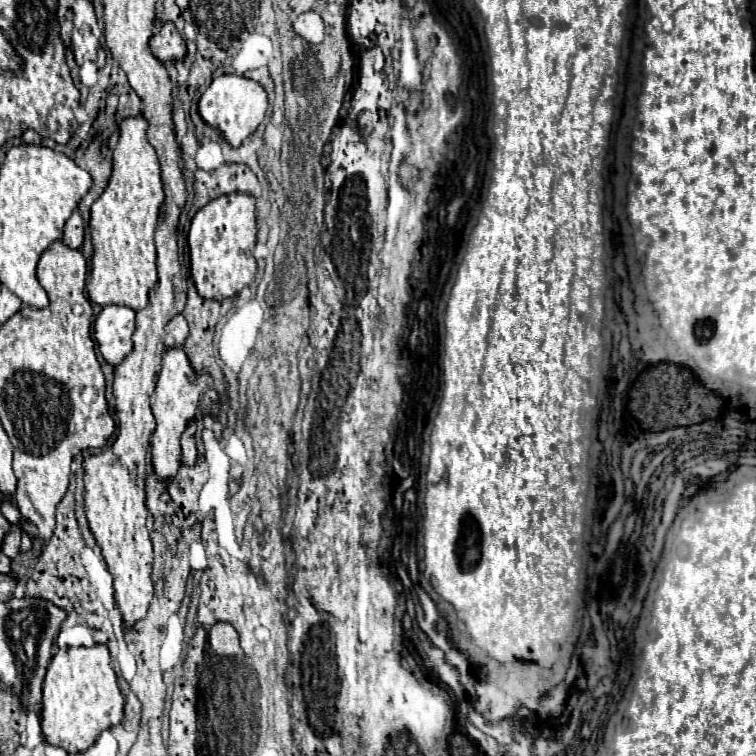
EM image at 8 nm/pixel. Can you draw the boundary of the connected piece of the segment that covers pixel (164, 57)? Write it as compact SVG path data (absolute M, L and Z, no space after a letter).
M163 23L159 27L159 31L151 37L149 41L153 55L161 61L183 61L187 47L185 47L185 39L179 35L177 27L173 23Z

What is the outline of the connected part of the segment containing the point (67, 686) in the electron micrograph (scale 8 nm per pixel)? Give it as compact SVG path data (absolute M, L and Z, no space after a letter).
M95 645L95 647L65 647L55 653L51 659L51 665L47 669L45 681L43 681L43 711L41 711L41 727L47 743L57 745L65 749L67 753L81 753L89 749L101 731L115 727L123 719L123 705L125 697L119 689L117 675L111 667L111 655L107 645Z

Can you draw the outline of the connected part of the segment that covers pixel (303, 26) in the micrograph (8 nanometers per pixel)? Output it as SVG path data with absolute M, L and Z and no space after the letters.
M305 11L297 17L297 21L293 23L295 31L309 43L319 43L323 41L323 33L325 33L325 25L323 19L319 17L319 13L315 11Z

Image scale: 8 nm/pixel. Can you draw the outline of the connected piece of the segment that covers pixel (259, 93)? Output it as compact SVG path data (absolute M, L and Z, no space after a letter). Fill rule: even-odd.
M227 73L215 77L213 83L207 87L207 91L201 95L199 113L207 125L217 127L233 147L239 147L263 121L267 105L269 105L267 91L263 89L261 83L243 75Z

